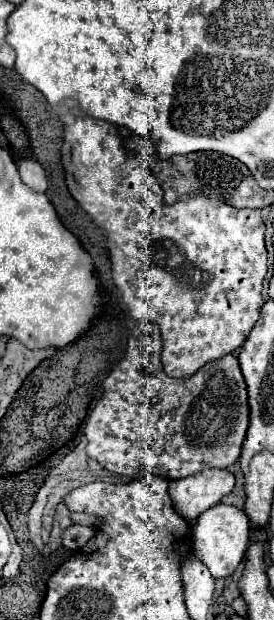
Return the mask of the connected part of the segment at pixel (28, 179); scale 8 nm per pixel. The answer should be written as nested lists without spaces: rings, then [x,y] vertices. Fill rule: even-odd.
[[[19,159],[17,167],[19,167],[21,181],[29,189],[33,189],[37,193],[45,193],[47,191],[47,177],[45,177],[43,167],[37,161],[33,161],[33,159]]]

